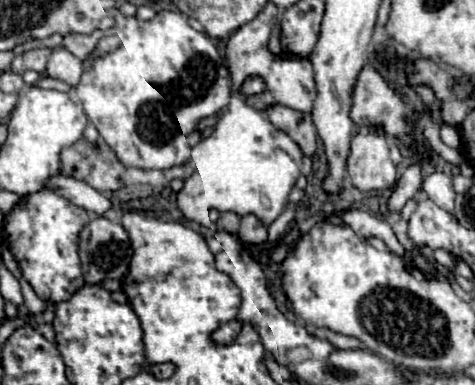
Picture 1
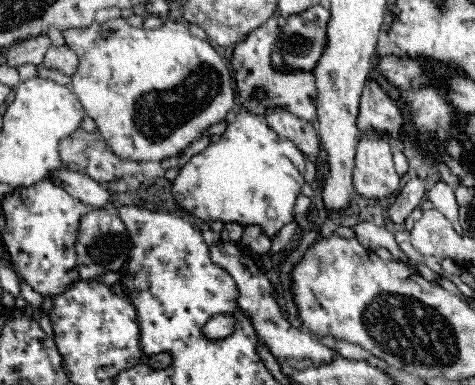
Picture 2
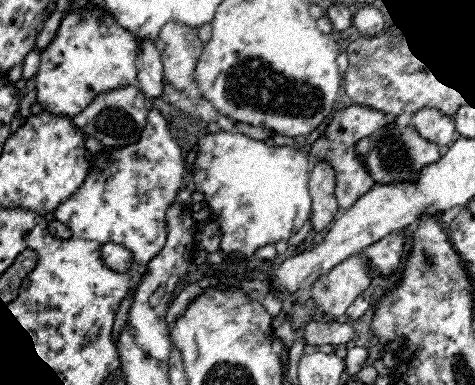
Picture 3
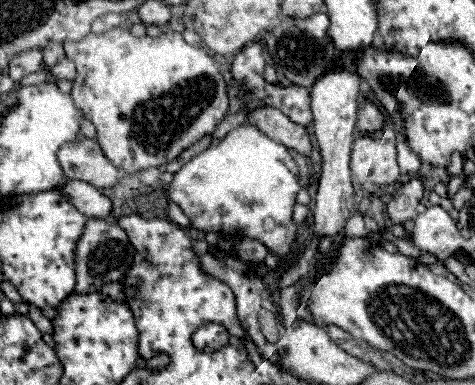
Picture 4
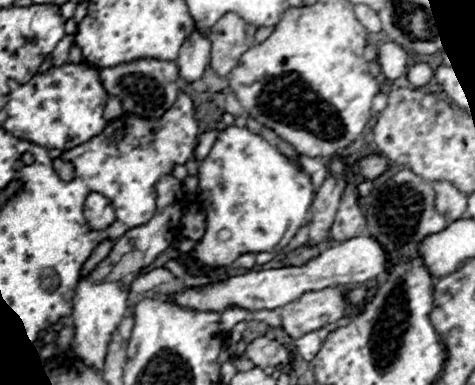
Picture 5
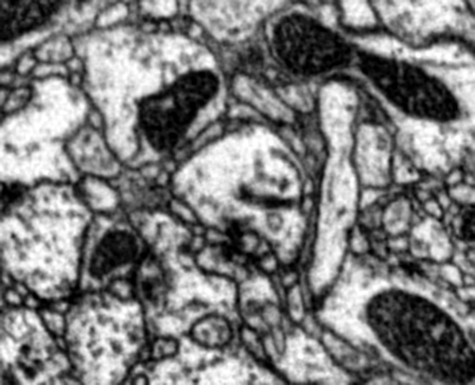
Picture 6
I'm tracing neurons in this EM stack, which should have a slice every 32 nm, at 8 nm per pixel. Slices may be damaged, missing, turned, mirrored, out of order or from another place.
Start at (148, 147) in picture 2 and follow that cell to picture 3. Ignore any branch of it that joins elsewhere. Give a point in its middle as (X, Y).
(269, 65)

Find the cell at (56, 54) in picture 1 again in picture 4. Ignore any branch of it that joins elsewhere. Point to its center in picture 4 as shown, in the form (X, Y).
(63, 70)

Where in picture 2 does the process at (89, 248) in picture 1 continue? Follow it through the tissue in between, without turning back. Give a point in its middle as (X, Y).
(103, 244)

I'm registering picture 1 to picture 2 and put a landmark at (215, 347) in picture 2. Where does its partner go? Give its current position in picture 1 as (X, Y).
(219, 356)

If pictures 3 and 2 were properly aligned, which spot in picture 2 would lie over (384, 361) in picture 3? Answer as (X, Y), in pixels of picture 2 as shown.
(460, 176)

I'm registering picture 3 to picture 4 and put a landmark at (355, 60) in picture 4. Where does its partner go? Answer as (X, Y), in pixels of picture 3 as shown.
(422, 206)

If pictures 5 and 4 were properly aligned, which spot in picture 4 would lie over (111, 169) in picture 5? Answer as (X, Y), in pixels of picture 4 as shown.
(173, 313)

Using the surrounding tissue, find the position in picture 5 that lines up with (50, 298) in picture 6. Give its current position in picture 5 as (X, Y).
(80, 46)

